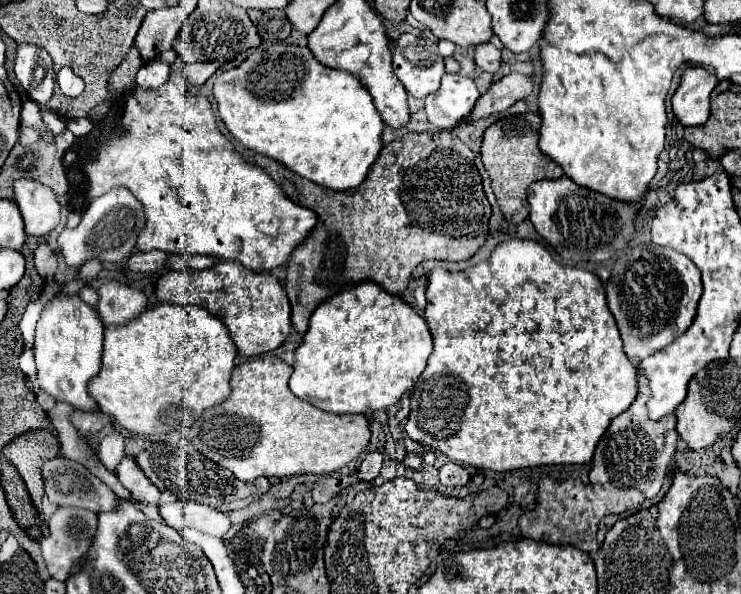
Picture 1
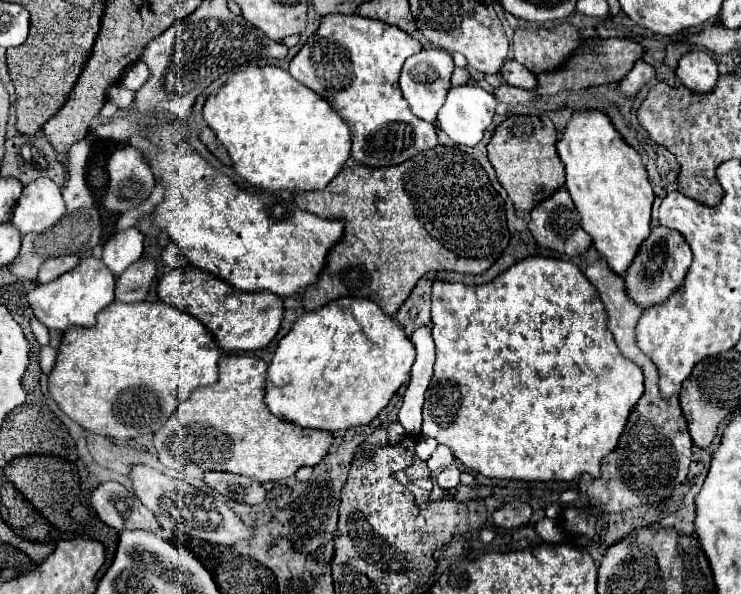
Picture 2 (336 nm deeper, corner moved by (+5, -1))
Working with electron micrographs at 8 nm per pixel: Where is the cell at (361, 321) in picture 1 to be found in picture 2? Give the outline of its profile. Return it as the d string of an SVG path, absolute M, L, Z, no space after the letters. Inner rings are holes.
M342 297L326 303L318 311L304 313L278 343L266 377L266 405L280 419L310 429L340 431L368 425L388 405L392 395L410 381L410 367L414 361L416 347L394 317L386 315L370 299Z

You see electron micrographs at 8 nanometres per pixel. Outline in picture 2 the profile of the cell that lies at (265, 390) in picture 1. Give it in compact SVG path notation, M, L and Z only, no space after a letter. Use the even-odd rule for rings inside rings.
M228 355L222 357L220 363L220 379L210 385L196 389L180 407L174 411L174 415L168 419L168 423L156 431L154 435L154 447L162 461L168 459L180 459L180 461L192 461L204 471L228 471L228 473L238 473L246 475L250 479L258 479L260 483L264 481L278 481L292 477L300 467L304 465L318 465L326 453L330 451L334 437L330 431L322 429L302 429L296 427L284 419L278 419L274 413L264 403L264 381L266 381L266 371L268 363L258 359L258 357L248 357L248 355Z

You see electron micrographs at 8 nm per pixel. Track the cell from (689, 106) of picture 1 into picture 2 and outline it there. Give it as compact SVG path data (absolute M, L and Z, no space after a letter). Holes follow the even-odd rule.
M690 51L680 59L680 63L676 67L676 77L690 91L706 93L716 85L720 75L718 75L716 61L712 59L710 53Z

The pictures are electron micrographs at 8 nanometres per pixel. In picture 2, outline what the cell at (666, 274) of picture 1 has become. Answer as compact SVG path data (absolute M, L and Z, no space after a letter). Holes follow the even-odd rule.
M654 227L624 273L626 295L630 295L630 299L634 299L634 303L638 303L640 309L664 303L666 297L670 297L674 291L678 291L678 287L682 287L690 263L692 263L692 249L686 243L686 239L678 231Z

